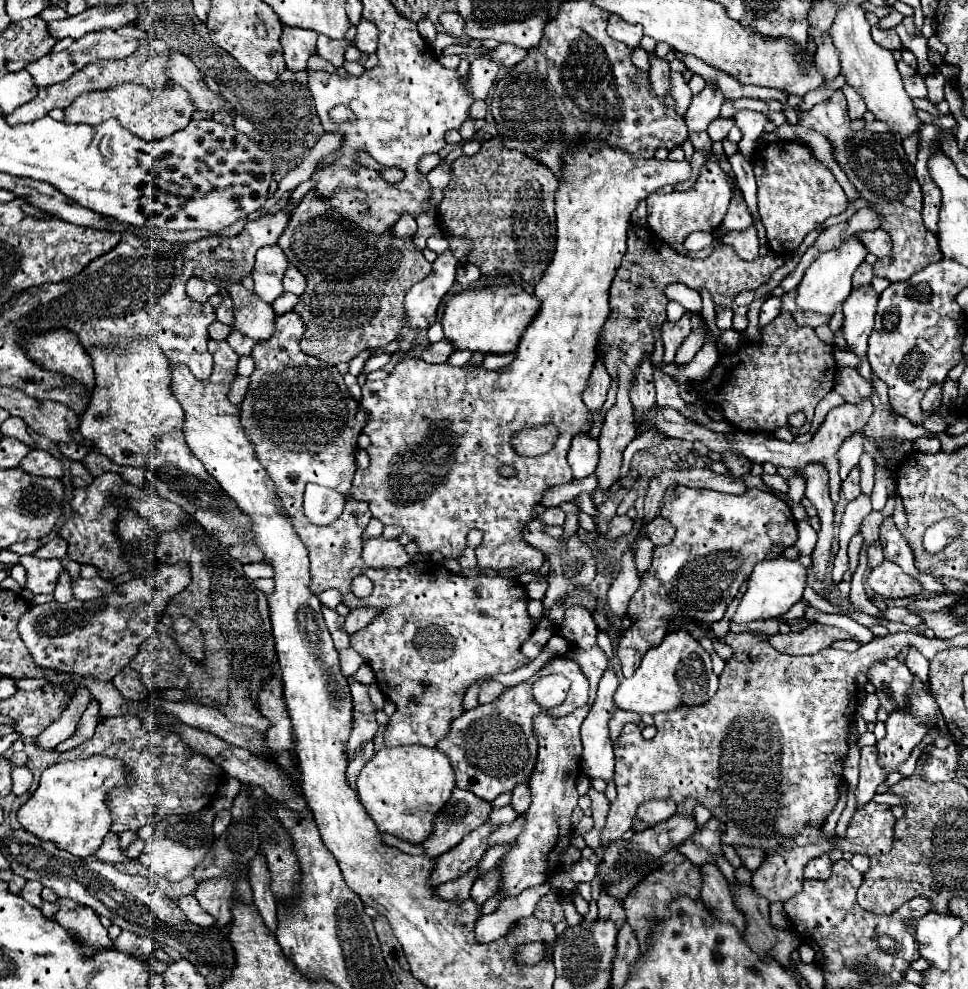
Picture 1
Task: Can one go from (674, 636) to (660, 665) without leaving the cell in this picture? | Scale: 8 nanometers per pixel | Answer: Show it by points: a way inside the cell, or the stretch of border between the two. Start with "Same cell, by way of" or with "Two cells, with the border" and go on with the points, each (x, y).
Same cell, by way of (662, 659)

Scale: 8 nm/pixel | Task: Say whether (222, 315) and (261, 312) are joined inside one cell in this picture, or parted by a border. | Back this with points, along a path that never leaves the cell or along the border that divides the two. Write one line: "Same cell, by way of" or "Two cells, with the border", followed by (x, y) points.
Two cells, with the border (228, 294), (231, 296), (233, 304), (234, 321), (232, 326)

